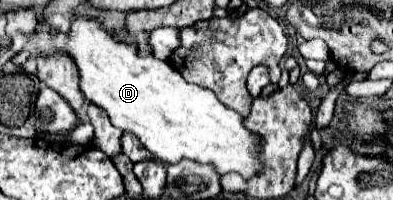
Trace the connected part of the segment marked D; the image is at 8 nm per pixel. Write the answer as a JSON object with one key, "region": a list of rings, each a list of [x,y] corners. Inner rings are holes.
{"region":[[[80,16],[74,18],[68,34],[56,36],[50,36],[48,26],[40,22],[34,36],[30,36],[30,48],[34,56],[66,50],[76,60],[86,100],[104,108],[116,128],[136,134],[164,164],[176,164],[186,158],[214,166],[218,176],[238,172],[244,180],[264,170],[260,160],[262,136],[250,132],[236,110],[224,106],[212,90],[188,84],[166,60],[156,60],[154,56],[140,58],[134,44],[116,42],[98,22]]]}

